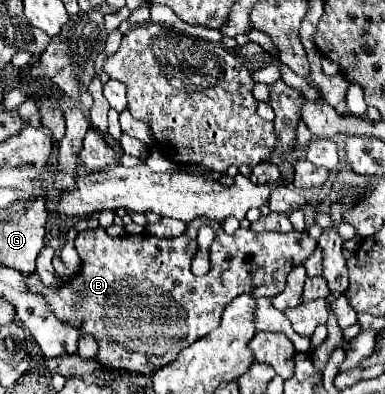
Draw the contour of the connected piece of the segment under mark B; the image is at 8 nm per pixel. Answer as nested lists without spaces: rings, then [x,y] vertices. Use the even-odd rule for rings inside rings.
[[[196,217],[188,223],[184,235],[174,239],[158,239],[154,235],[122,235],[110,237],[104,227],[82,231],[76,237],[76,249],[80,253],[82,265],[72,281],[64,283],[58,289],[48,289],[40,283],[38,273],[28,275],[28,283],[32,289],[40,289],[52,311],[62,319],[68,321],[80,333],[94,335],[100,349],[98,359],[112,367],[122,367],[132,373],[150,375],[154,369],[172,363],[176,355],[204,337],[206,333],[214,331],[220,325],[220,317],[224,307],[242,293],[252,293],[252,297],[276,297],[282,293],[286,285],[286,275],[316,249],[316,241],[308,237],[306,231],[292,231],[292,233],[252,233],[250,229],[238,229],[234,235],[224,233],[220,221],[212,221],[206,217]],[[202,225],[210,225],[216,233],[214,243],[210,247],[210,271],[204,277],[196,277],[190,271],[190,261],[198,251],[198,229]]]

